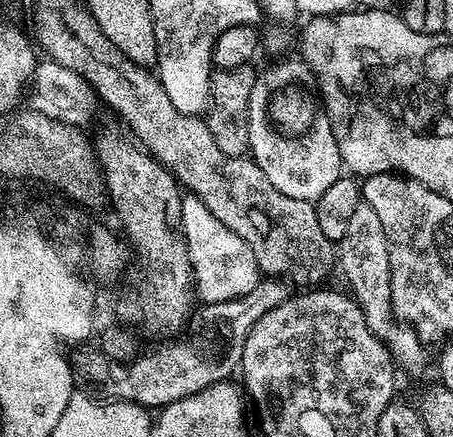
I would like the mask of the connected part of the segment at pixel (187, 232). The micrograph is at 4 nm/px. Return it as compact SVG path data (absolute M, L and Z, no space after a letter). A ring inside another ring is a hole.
M182 193L179 229L191 260L195 294L202 303L241 298L257 286L259 271L255 256L251 256L251 248L247 248L247 244L243 244L243 240L239 240L239 236L235 236L235 232L231 232L227 224L215 220L215 216L211 216L207 204L203 204L199 196Z

